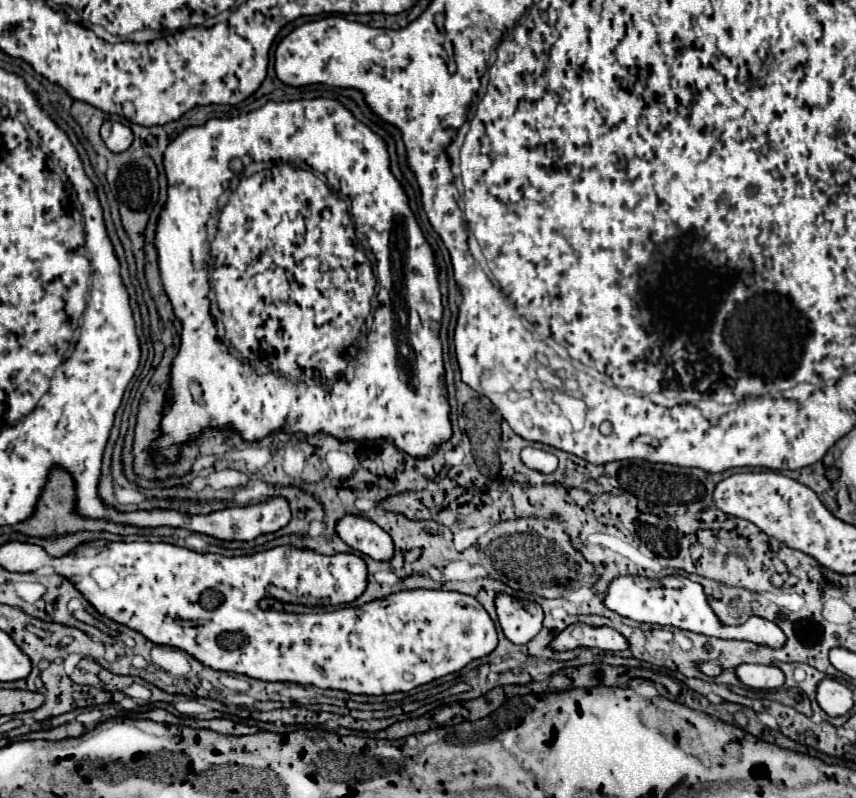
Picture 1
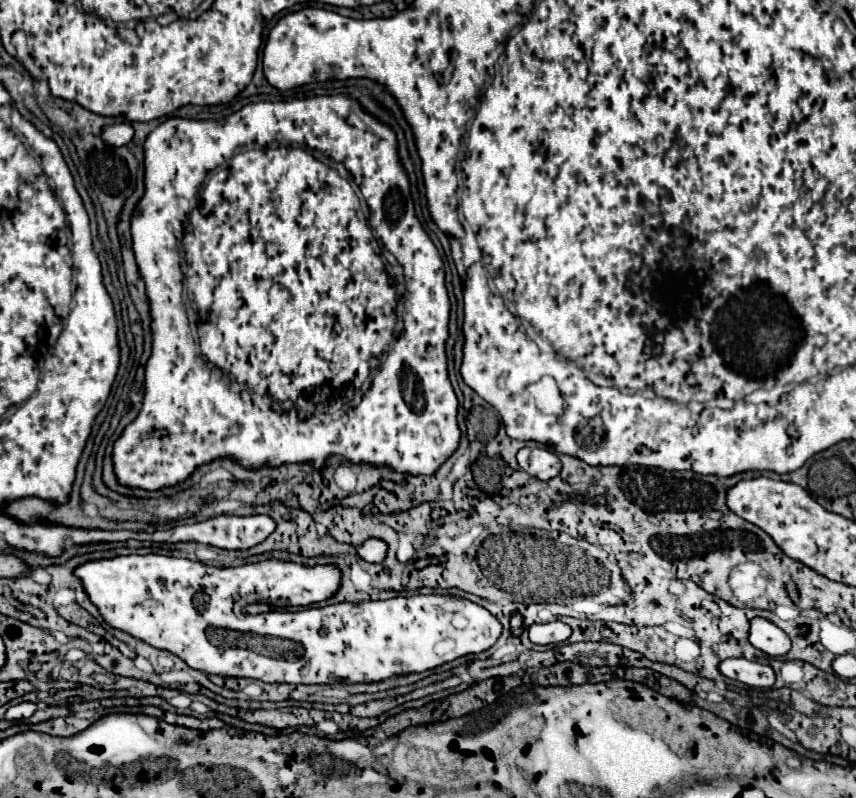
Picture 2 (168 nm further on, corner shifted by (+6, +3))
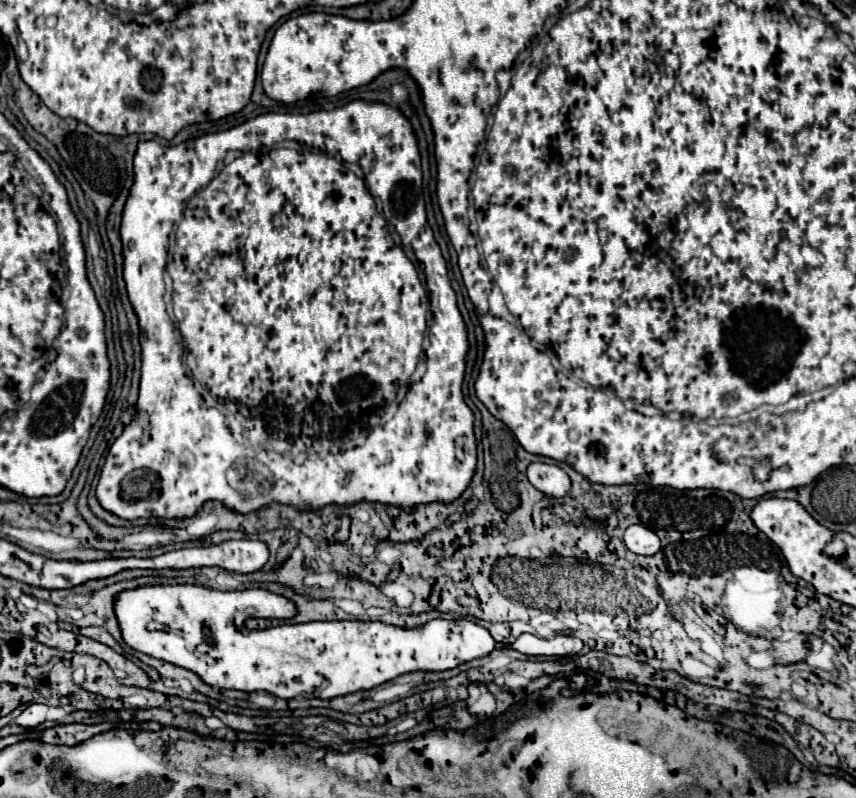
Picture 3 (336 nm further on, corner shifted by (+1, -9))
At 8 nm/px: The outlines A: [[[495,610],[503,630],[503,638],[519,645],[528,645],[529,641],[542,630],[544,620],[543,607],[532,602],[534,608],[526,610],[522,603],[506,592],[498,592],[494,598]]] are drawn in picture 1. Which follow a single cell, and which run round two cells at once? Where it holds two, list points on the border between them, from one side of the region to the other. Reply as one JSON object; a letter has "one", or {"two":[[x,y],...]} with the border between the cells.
{"A":"one"}

